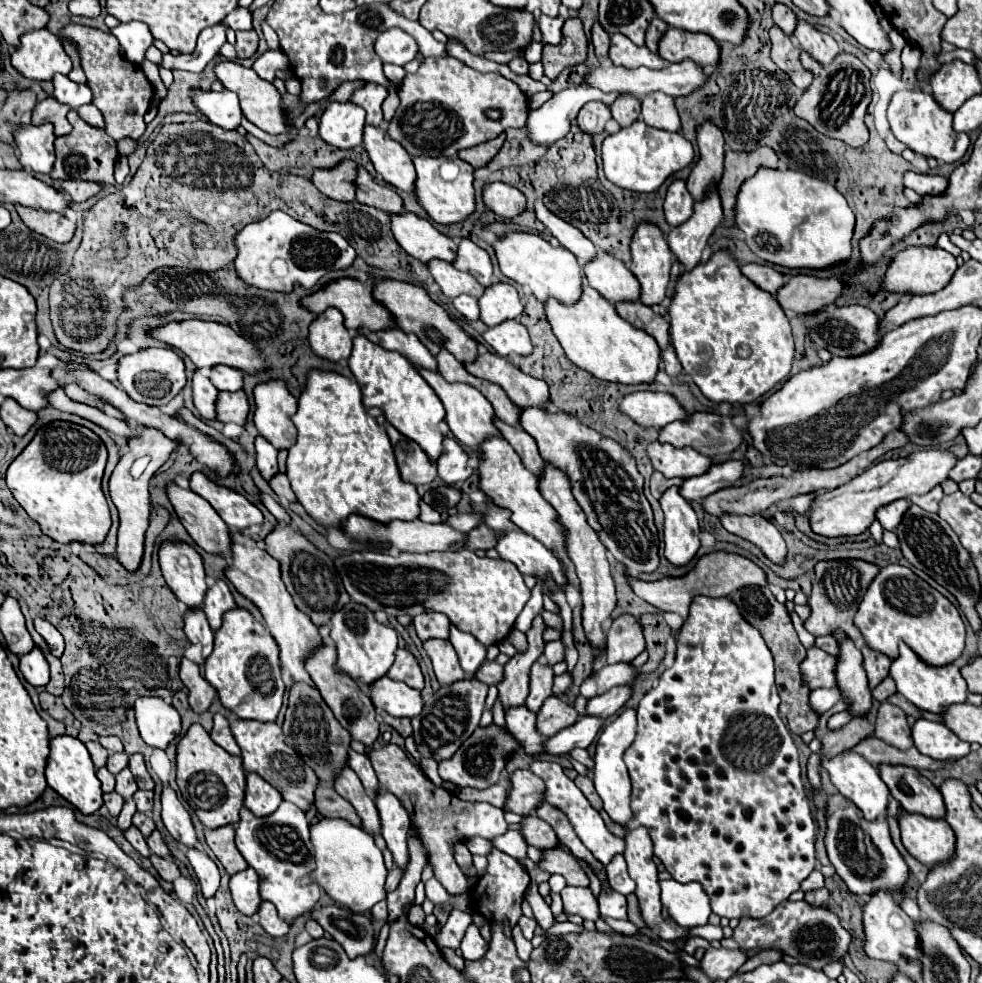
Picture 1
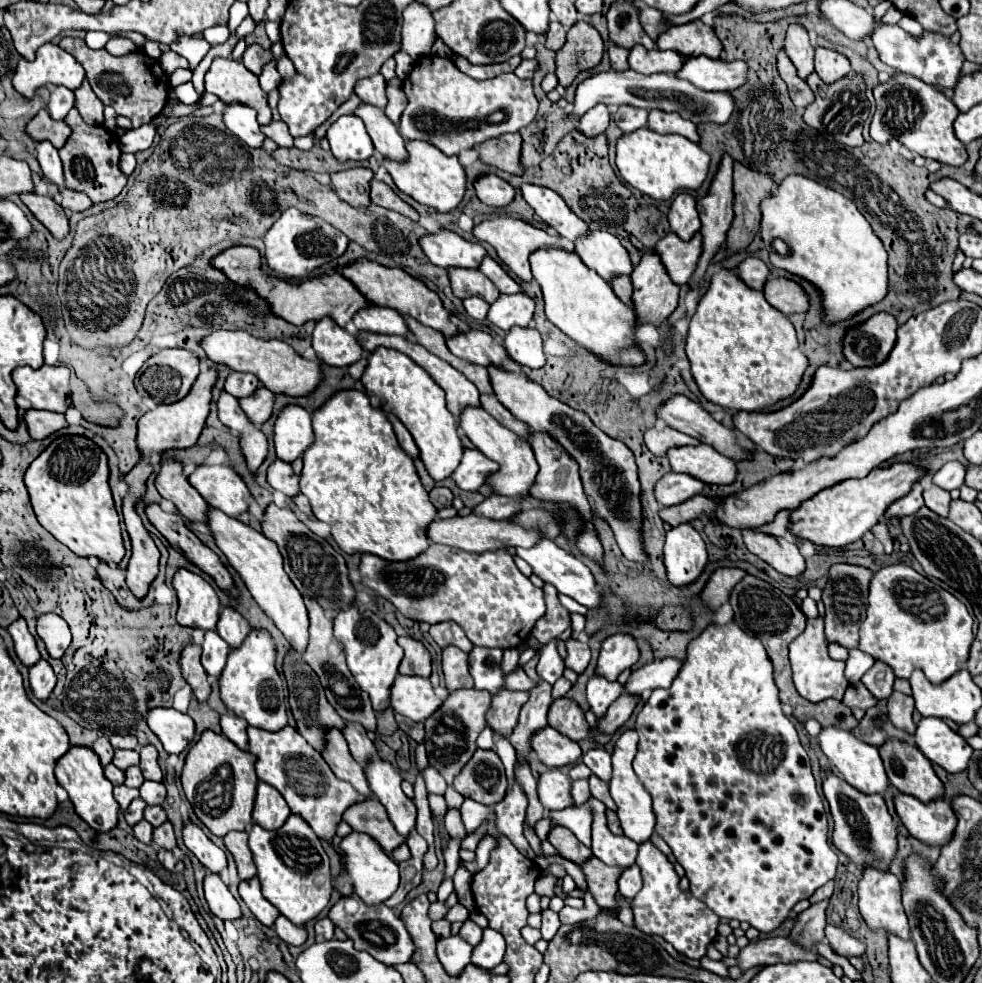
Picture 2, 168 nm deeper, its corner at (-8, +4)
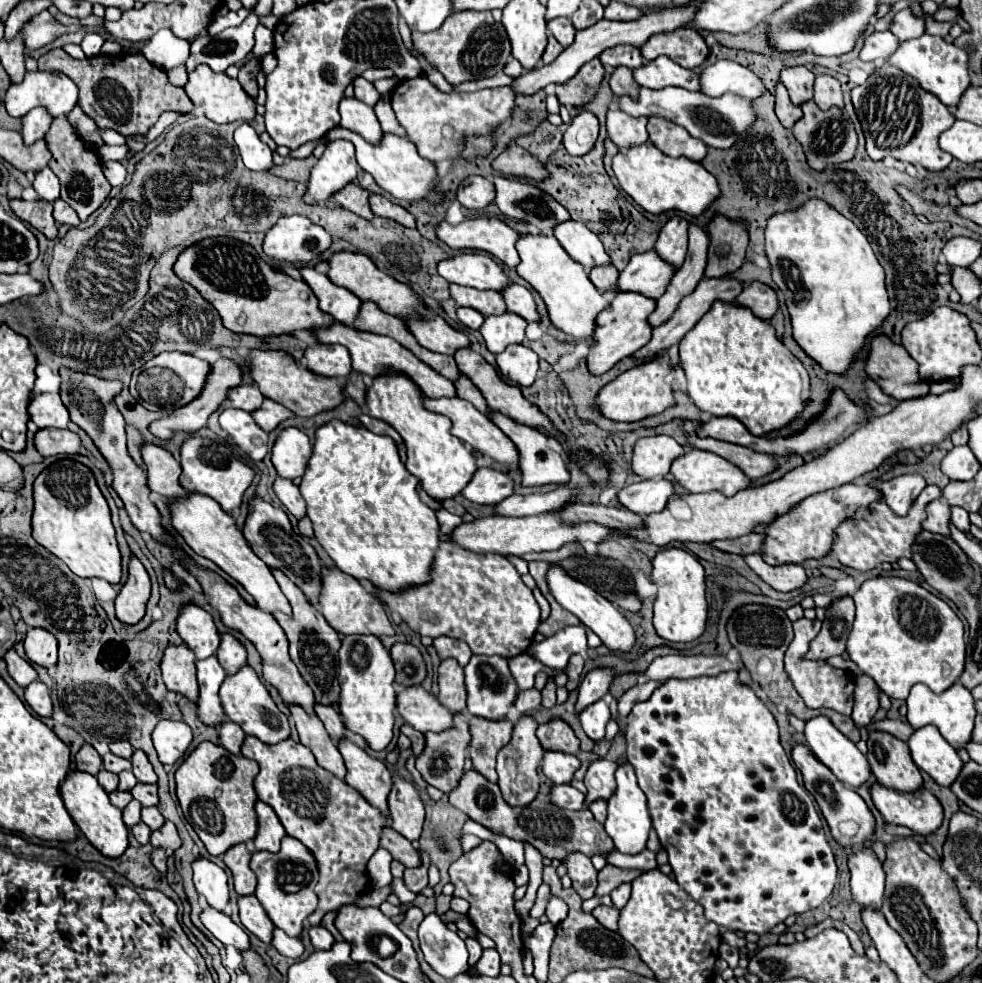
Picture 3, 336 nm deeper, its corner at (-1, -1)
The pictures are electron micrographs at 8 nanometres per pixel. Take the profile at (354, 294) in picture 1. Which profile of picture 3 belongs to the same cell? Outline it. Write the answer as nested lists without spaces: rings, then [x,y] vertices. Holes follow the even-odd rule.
[[[208,237],[186,247],[174,263],[174,273],[190,283],[218,311],[224,327],[234,333],[268,337],[334,321],[318,309],[318,299],[304,281],[272,269],[252,245],[232,237]]]

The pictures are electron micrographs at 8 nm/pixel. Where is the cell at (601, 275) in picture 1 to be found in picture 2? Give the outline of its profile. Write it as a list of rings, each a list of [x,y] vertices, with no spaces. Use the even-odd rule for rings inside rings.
[[[605,230],[589,232],[585,238],[577,240],[575,252],[587,268],[595,270],[607,282],[621,274],[631,276],[633,272],[633,264],[625,246],[619,242],[617,236]]]

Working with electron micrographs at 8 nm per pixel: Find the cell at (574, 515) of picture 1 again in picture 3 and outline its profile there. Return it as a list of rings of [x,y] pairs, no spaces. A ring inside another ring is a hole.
[[[490,411],[488,413],[488,419],[492,423],[496,423],[502,433],[516,445],[516,451],[518,451],[518,463],[520,463],[520,471],[522,471],[522,485],[524,487],[534,487],[534,485],[546,485],[546,483],[568,483],[570,479],[570,473],[568,473],[568,467],[564,463],[564,457],[558,453],[558,447],[550,441],[550,437],[546,433],[542,433],[540,429],[534,429],[534,427],[528,427],[528,425],[522,425],[498,411]]]

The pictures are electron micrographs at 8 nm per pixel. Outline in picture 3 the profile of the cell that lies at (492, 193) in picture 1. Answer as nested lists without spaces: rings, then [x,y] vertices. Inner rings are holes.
[[[468,177],[460,183],[456,191],[456,199],[466,209],[484,209],[494,201],[494,187],[484,177]]]

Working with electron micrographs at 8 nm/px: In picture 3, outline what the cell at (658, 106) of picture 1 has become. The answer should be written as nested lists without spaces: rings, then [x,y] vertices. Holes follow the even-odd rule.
[[[662,117],[648,119],[648,133],[650,141],[668,157],[686,157],[700,163],[708,153],[708,147],[702,141],[694,139],[684,127]]]

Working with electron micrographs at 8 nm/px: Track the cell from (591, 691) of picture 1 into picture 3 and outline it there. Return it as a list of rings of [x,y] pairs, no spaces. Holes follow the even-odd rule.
[[[600,699],[598,703],[592,703],[590,707],[586,707],[580,713],[580,721],[582,721],[582,729],[584,733],[592,739],[592,741],[602,741],[604,739],[604,731],[606,731],[606,723],[610,721],[610,709],[606,705],[604,699]]]

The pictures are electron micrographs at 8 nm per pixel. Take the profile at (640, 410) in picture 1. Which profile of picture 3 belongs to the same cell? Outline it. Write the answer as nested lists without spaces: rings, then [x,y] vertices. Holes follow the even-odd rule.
[[[696,431],[688,433],[692,447],[716,453],[720,457],[724,457],[726,461],[734,463],[736,467],[740,467],[752,481],[770,475],[772,471],[778,469],[778,463],[772,455],[766,453],[756,453],[748,447],[742,445],[734,445],[734,443],[726,443],[726,441],[718,441],[718,439],[698,439]]]

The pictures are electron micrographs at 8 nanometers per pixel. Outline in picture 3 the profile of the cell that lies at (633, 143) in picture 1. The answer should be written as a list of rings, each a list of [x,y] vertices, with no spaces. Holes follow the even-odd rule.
[[[644,143],[640,147],[630,147],[626,151],[620,151],[614,157],[612,167],[626,195],[630,195],[644,211],[654,215],[666,211],[682,211],[686,215],[698,217],[712,205],[712,201],[720,197],[718,181],[700,163],[690,161],[686,157],[672,159],[660,153],[652,143]]]

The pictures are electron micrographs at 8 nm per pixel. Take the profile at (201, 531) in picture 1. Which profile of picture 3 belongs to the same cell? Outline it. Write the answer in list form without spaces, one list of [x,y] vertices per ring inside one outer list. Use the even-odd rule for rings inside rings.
[[[142,443],[140,453],[148,469],[148,487],[152,491],[164,495],[168,501],[186,497],[186,491],[178,483],[180,463],[166,449],[154,443]]]

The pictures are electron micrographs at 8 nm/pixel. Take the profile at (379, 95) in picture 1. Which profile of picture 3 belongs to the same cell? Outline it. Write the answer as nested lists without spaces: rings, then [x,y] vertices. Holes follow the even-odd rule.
[[[356,77],[354,79],[354,95],[362,101],[362,103],[366,103],[366,105],[370,105],[370,107],[374,107],[376,103],[378,103],[378,99],[380,99],[380,93],[374,89],[374,85],[370,83],[370,81],[366,81],[364,77]]]

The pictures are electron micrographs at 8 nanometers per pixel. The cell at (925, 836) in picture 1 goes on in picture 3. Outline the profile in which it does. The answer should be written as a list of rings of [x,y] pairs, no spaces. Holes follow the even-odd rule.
[[[874,783],[870,787],[870,795],[886,823],[908,827],[916,835],[926,837],[942,823],[942,805],[926,789],[906,793]]]

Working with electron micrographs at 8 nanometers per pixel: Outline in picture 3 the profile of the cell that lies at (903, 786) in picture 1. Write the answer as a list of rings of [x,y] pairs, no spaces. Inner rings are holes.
[[[868,731],[868,763],[884,787],[898,791],[916,791],[922,787],[922,775],[910,757],[908,745],[884,731]]]

